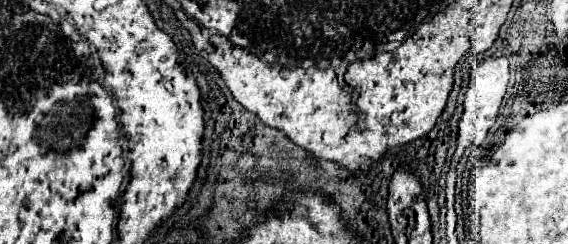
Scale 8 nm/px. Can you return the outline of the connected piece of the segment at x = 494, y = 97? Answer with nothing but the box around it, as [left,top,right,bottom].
[446,57,508,177]

